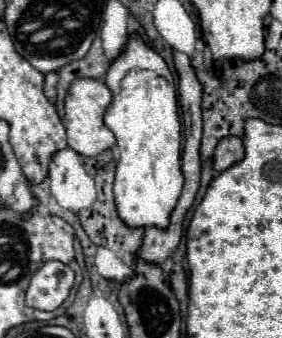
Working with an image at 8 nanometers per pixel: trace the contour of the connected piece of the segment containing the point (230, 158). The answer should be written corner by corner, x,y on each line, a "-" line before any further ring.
227,136
223,140
219,140
215,154
213,154
213,168
217,172
227,170
229,166
233,166
235,162
239,162
243,158
243,142
241,138
235,136

